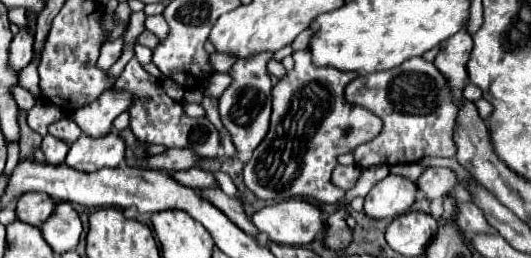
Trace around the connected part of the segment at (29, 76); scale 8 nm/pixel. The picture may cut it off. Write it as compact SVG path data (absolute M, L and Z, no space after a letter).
M34 54L30 64L25 67L19 74L19 85L28 90L36 99L42 98L42 92L39 86L38 65L40 55Z

